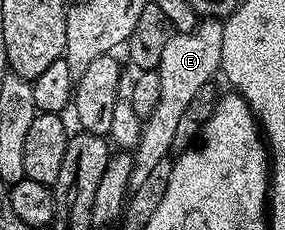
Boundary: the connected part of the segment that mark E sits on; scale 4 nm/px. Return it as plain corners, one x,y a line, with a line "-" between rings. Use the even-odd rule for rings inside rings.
207,17
189,33
172,34
170,41
165,44
157,68
161,77
161,97
153,108
153,113
149,113
149,117
143,120
139,144
133,149
135,164
131,173
132,188
140,187
145,177
149,177
153,165
172,154
173,136
177,133
177,125
181,122
185,109
189,109
193,97
197,97
197,93
201,93
201,89
212,82
211,78
220,74
223,31
224,24
218,18

